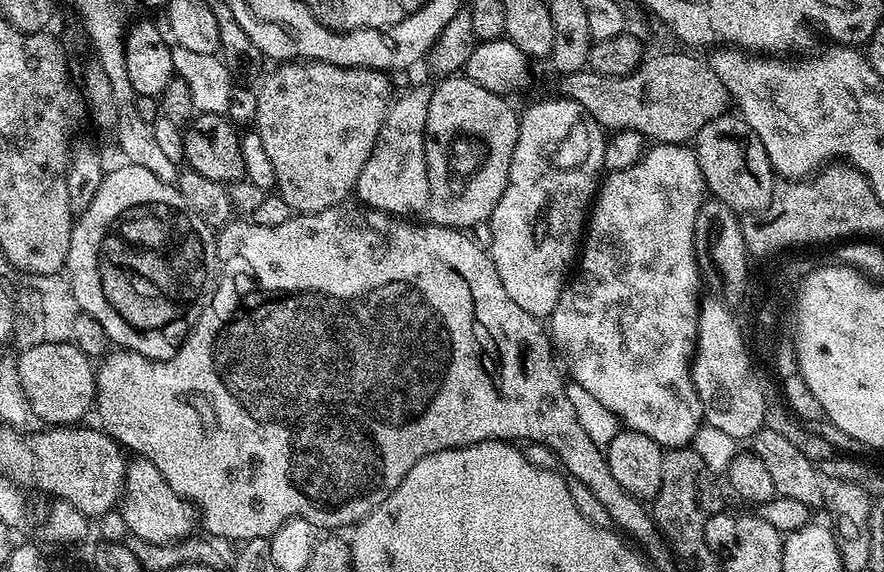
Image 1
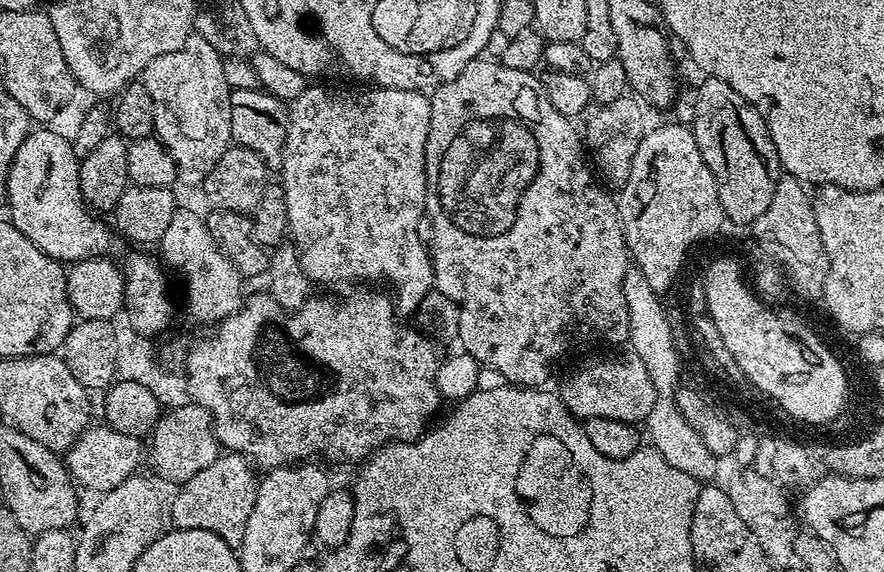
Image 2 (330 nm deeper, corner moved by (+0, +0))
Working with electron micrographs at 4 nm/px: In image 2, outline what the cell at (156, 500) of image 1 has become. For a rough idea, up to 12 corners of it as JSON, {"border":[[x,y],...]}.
{"border":[[222,454],[179,485],[176,528],[239,549],[258,498],[248,457]]}

